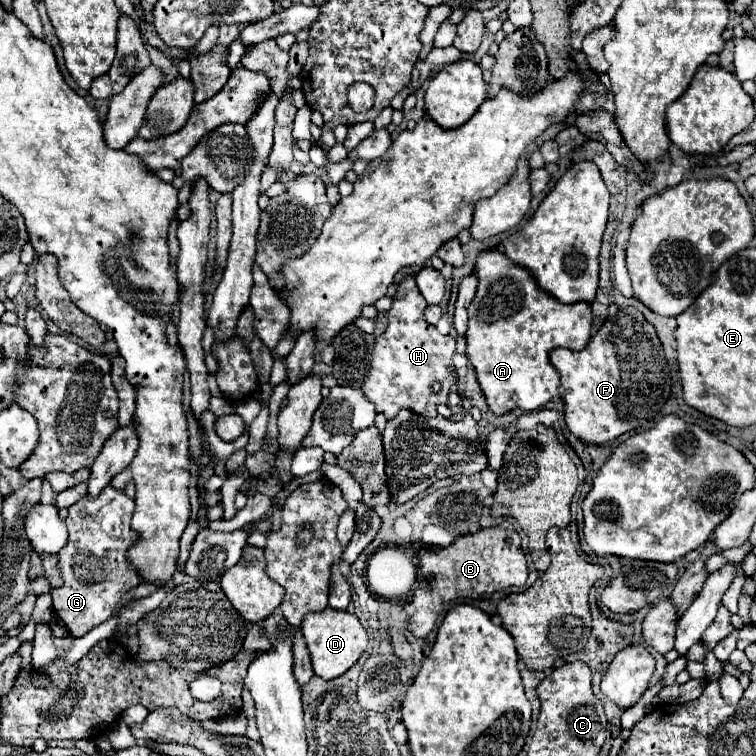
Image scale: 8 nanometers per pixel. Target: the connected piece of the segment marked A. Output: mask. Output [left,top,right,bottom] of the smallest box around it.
[466,248,592,416]

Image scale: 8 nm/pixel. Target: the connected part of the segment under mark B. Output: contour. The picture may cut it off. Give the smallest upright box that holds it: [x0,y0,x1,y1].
[408,520,528,638]

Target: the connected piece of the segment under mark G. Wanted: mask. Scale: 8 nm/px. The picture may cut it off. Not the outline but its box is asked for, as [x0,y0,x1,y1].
[50,484,142,638]

